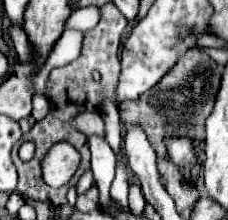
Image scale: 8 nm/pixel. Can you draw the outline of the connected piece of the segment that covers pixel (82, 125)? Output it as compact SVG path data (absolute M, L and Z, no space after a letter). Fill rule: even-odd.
M80 113L76 119L74 119L74 127L84 131L86 135L98 135L98 137L106 137L106 127L104 127L104 121L98 113Z

